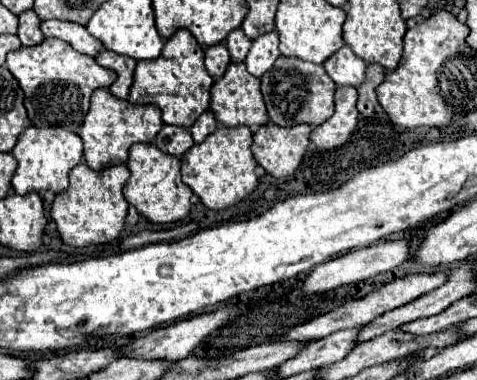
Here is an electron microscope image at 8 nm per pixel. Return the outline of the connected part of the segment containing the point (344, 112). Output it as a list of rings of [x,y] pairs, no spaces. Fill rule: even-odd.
[[[337,87],[335,89],[335,113],[321,127],[319,125],[313,127],[309,139],[319,149],[335,149],[347,143],[359,121],[359,111],[355,103],[357,103],[357,89]]]

